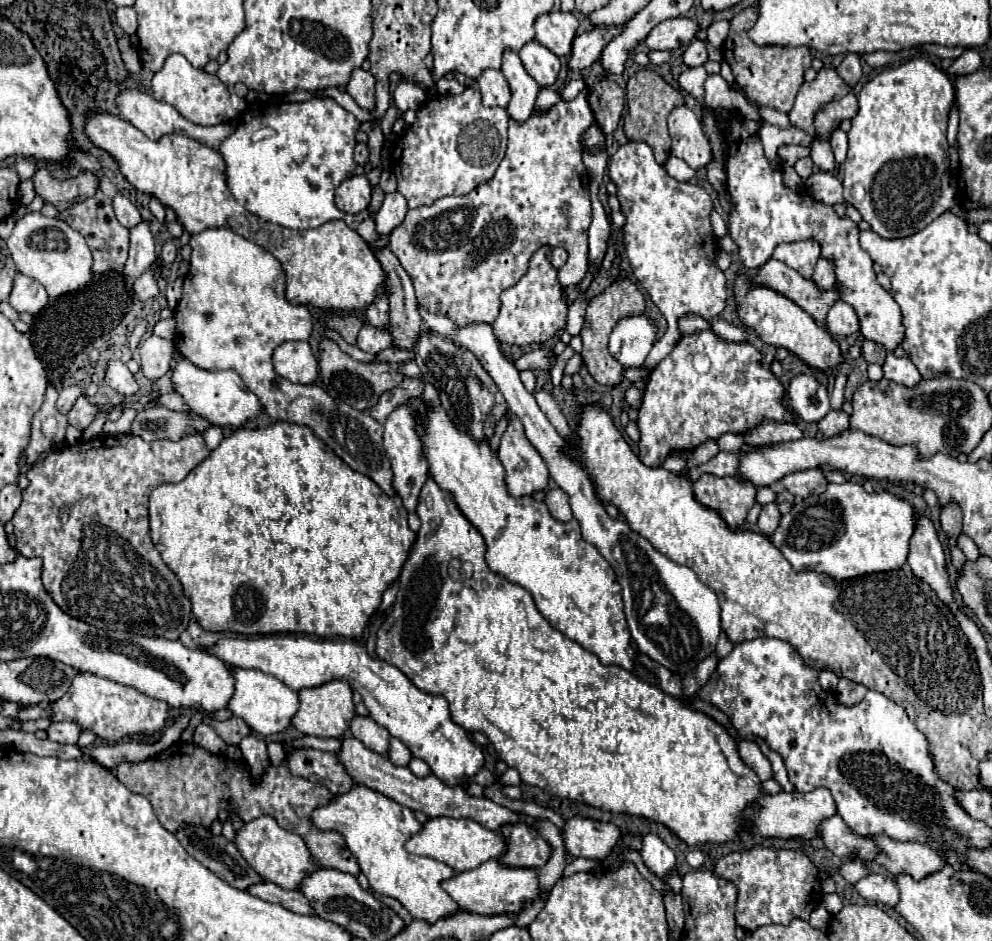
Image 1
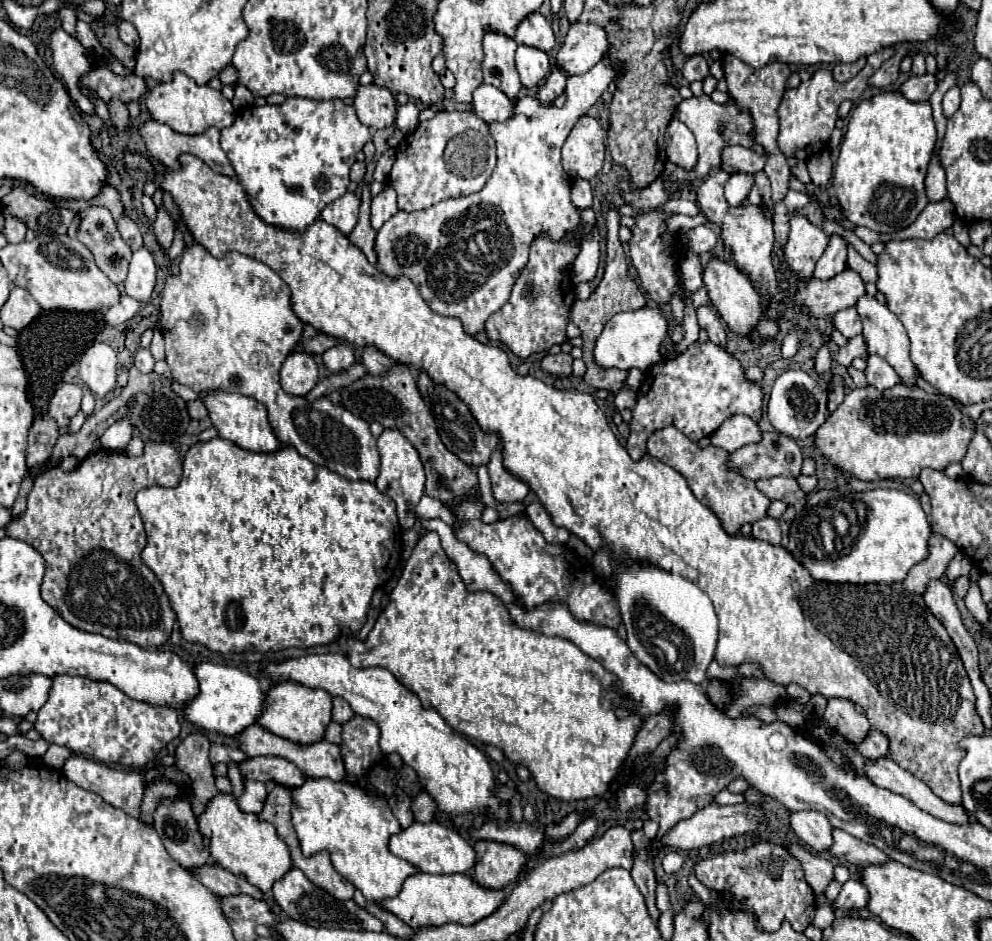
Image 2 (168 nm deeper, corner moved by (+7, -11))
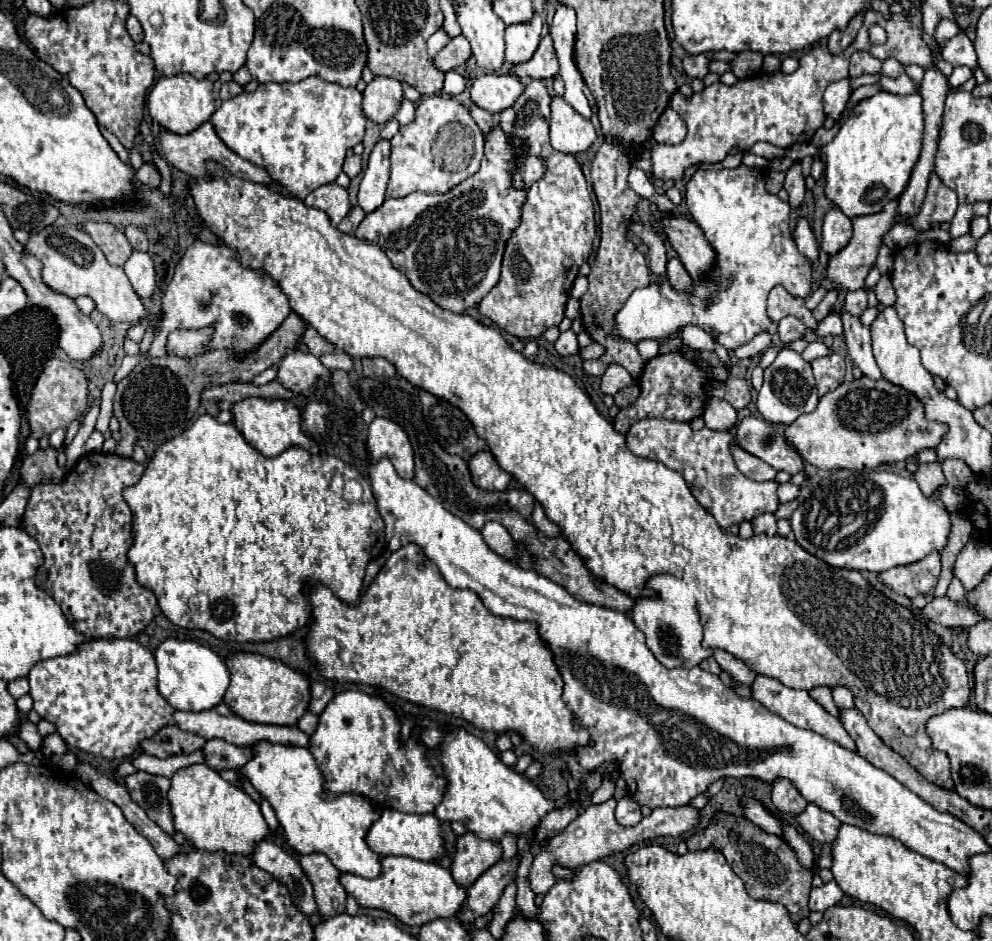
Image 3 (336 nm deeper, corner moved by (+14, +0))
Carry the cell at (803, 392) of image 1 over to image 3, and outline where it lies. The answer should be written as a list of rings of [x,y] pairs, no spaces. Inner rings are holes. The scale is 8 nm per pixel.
[[[782,349],[776,357],[776,361],[766,367],[764,371],[764,385],[760,389],[760,401],[758,411],[762,417],[770,423],[794,423],[800,415],[810,413],[818,405],[818,393],[816,393],[816,381],[812,377],[812,367],[808,361],[804,361],[796,351]]]

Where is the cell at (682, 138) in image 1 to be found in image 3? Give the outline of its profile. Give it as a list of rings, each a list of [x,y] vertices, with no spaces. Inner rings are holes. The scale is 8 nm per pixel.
[[[666,109],[662,117],[658,119],[658,125],[654,127],[656,143],[666,143],[666,145],[678,145],[686,137],[686,123],[674,109]]]

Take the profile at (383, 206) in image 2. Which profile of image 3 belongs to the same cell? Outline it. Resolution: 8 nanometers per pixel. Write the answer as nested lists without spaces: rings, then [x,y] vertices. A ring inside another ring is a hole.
[[[378,141],[368,159],[368,167],[364,171],[364,177],[360,181],[360,191],[358,191],[358,205],[364,209],[364,213],[372,213],[384,203],[384,195],[390,179],[388,157],[390,157],[390,143]]]

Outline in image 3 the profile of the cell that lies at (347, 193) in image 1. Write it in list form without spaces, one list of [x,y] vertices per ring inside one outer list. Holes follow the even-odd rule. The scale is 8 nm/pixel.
[[[326,183],[318,189],[314,189],[304,203],[308,207],[316,207],[322,209],[324,213],[328,213],[330,221],[334,225],[338,225],[348,213],[350,213],[350,199],[348,199],[348,189],[336,185],[336,183]]]

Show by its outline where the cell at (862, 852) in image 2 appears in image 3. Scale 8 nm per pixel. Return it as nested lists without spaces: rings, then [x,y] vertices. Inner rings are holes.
[[[808,805],[804,813],[798,815],[796,819],[802,829],[806,829],[806,833],[820,841],[820,843],[832,843],[836,837],[838,837],[838,831],[840,831],[840,821],[832,815],[832,813],[826,813],[824,809],[818,809],[816,805]]]

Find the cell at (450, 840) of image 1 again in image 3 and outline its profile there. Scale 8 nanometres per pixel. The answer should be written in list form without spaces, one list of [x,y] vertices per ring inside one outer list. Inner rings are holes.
[[[384,809],[380,819],[370,827],[366,835],[366,843],[372,851],[378,855],[408,855],[418,861],[440,861],[446,857],[444,837],[442,837],[442,825],[440,819],[432,813],[428,815],[416,815],[416,813],[402,813],[396,809]]]

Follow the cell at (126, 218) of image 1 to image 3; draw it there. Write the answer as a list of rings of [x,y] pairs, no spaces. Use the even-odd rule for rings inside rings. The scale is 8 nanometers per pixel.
[[[126,225],[124,227],[124,233],[126,233],[126,237],[128,237],[128,241],[130,241],[130,245],[134,249],[142,249],[142,251],[148,249],[148,239],[146,239],[146,235],[144,235],[144,231],[140,227]]]

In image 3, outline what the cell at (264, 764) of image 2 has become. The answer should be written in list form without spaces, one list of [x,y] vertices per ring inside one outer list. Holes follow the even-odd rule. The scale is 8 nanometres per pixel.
[[[224,739],[206,741],[202,751],[204,751],[204,759],[208,759],[206,765],[216,771],[222,771],[222,769],[238,771],[254,757],[250,747],[238,747],[238,745],[224,741]]]

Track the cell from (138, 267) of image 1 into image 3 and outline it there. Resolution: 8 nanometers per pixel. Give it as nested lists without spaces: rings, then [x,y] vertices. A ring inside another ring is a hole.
[[[134,249],[122,269],[124,269],[126,277],[130,279],[134,291],[138,293],[138,297],[146,299],[154,293],[156,271],[154,271],[154,261],[146,251]]]

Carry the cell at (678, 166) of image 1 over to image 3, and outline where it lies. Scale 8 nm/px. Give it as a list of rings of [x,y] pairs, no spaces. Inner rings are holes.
[[[740,165],[736,169],[698,169],[686,185],[686,207],[696,223],[706,233],[706,239],[716,249],[716,269],[700,283],[694,281],[694,293],[678,293],[668,281],[650,283],[646,289],[636,289],[624,303],[624,307],[614,315],[612,335],[638,345],[644,339],[664,339],[682,329],[684,325],[698,325],[714,335],[726,349],[738,349],[748,343],[760,331],[776,333],[776,323],[766,317],[766,295],[778,283],[782,283],[793,296],[805,298],[810,293],[812,267],[810,261],[798,251],[796,243],[790,239],[788,217],[790,205],[778,195],[770,195],[764,189],[764,173],[760,169],[750,169]]]

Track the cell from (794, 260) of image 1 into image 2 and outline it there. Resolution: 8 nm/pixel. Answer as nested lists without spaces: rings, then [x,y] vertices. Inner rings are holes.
[[[793,214],[789,240],[785,244],[785,262],[789,270],[795,272],[799,278],[813,276],[813,268],[825,252],[827,242],[829,236],[819,226],[811,224],[801,214]]]

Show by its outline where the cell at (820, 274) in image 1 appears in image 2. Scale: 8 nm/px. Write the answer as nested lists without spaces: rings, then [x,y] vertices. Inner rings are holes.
[[[829,236],[829,244],[815,266],[815,278],[829,280],[847,268],[847,240],[843,236]]]

